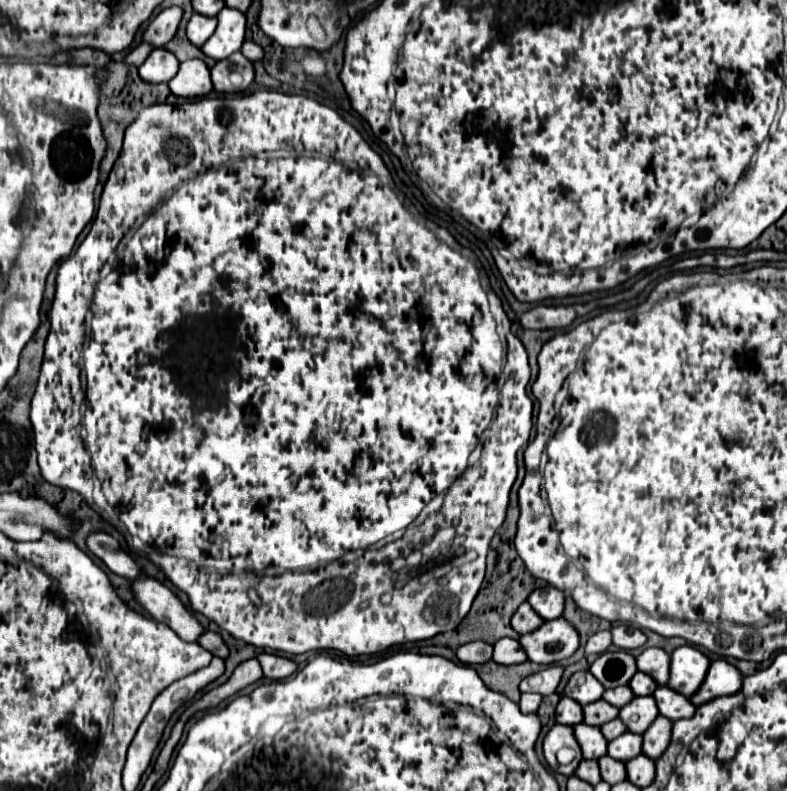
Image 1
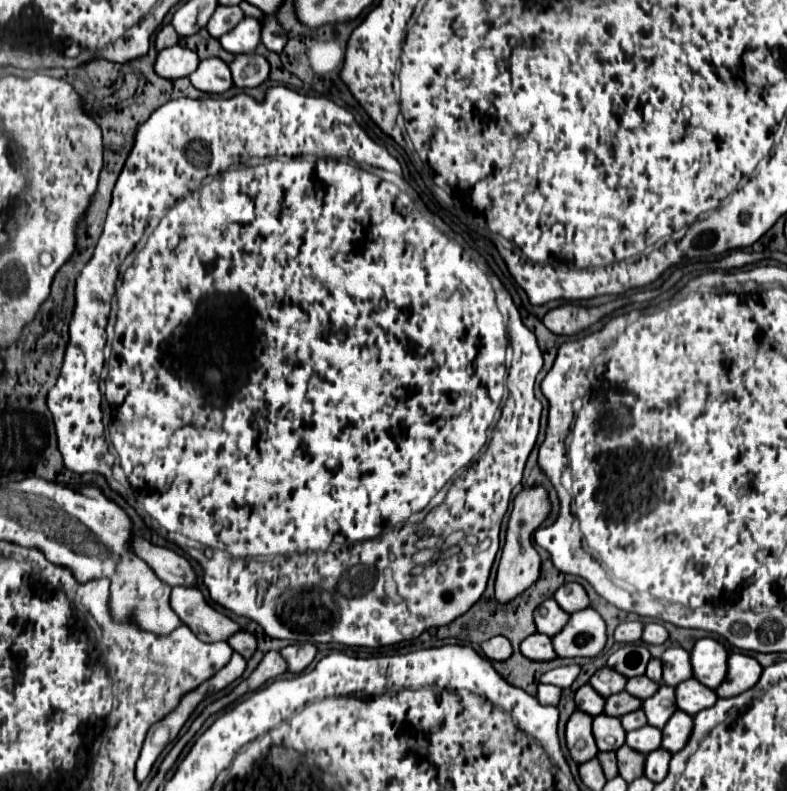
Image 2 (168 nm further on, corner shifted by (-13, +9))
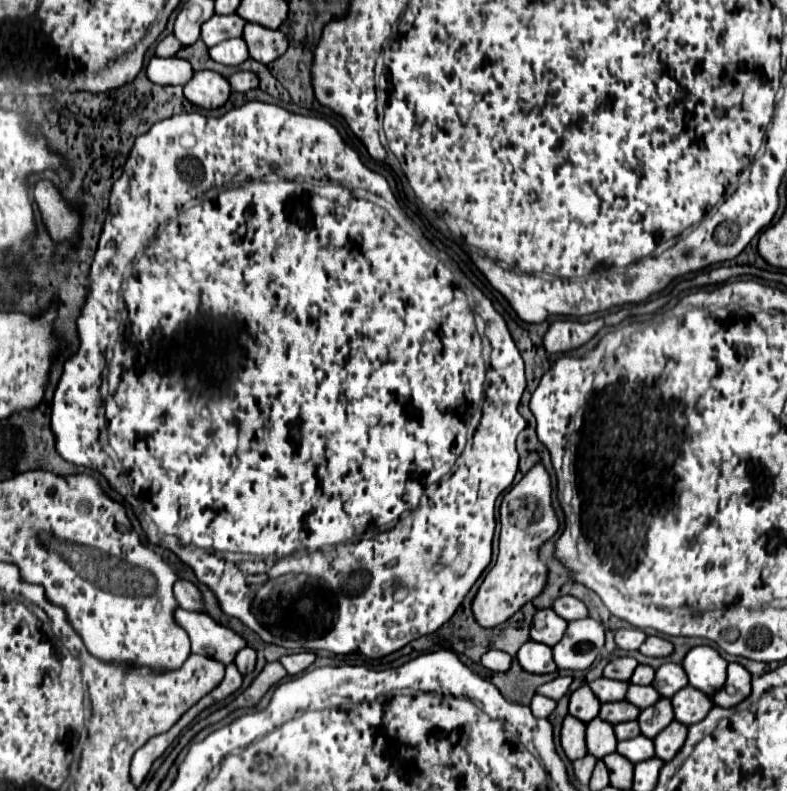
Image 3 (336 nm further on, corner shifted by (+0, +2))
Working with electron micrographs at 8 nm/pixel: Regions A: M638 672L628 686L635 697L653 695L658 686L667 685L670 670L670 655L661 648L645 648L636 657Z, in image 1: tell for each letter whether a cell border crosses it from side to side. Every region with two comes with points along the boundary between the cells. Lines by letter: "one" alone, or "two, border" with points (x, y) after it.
A: two, border (638, 671), (644, 671), (658, 685)

